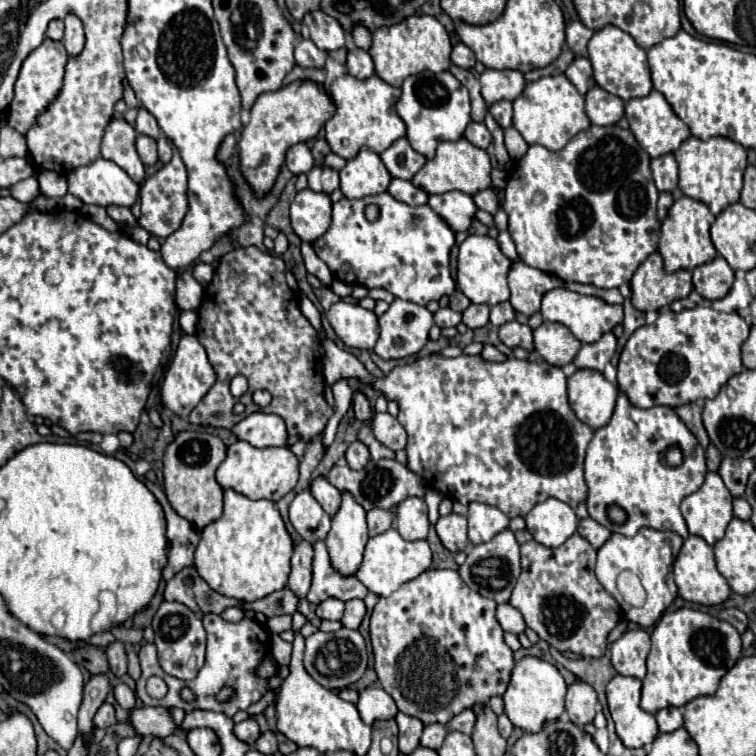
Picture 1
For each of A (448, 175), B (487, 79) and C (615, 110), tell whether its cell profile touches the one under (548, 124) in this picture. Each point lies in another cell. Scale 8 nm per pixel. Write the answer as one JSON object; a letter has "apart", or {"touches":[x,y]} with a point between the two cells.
{"A":"apart","B":{"touches":[520,93]},"C":{"touches":[585,110]}}

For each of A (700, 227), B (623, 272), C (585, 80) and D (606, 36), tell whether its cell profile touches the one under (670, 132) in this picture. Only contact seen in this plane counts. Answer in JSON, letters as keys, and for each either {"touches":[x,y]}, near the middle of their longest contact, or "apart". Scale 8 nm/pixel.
{"A":"apart","B":{"touches":[639,144]},"C":"apart","D":{"touches":[640,97]}}

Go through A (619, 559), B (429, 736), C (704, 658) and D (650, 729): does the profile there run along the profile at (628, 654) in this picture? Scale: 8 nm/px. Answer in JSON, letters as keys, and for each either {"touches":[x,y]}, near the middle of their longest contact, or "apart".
{"A":{"touches":[641,627]},"B":"apart","C":{"touches":[648,654]},"D":{"touches":[630,676]}}

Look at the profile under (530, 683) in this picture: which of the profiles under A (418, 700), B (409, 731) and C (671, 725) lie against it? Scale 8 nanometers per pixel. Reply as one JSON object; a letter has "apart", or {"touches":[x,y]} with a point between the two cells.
{"A":{"touches":[510,679]},"B":"apart","C":"apart"}

